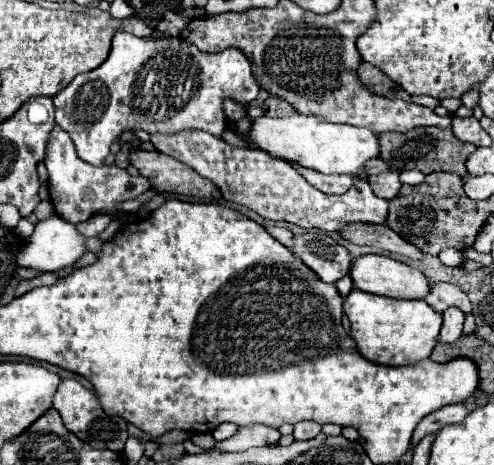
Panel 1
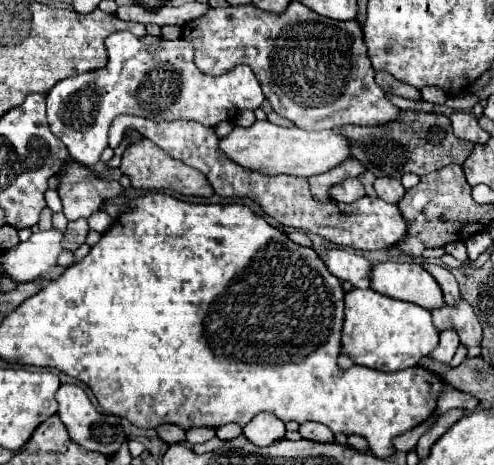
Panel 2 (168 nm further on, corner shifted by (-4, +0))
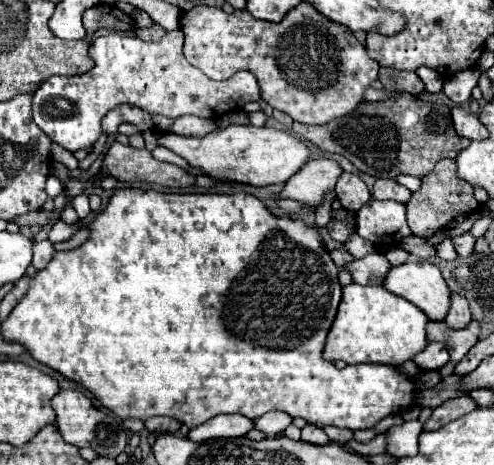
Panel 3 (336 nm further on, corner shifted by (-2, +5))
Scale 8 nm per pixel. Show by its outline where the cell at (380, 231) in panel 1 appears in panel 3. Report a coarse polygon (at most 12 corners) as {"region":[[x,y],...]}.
{"region":[[453,295],[445,319],[449,329],[465,329],[471,311],[465,299]]}

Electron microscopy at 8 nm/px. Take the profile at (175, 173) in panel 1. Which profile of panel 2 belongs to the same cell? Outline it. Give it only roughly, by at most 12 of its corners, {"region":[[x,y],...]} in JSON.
{"region":[[151,140],[131,144],[121,160],[135,188],[213,194],[195,168]]}

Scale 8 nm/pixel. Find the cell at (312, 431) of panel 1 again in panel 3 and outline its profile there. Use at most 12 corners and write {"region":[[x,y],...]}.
{"region":[[307,425],[301,441],[327,445],[329,437],[321,427]]}

